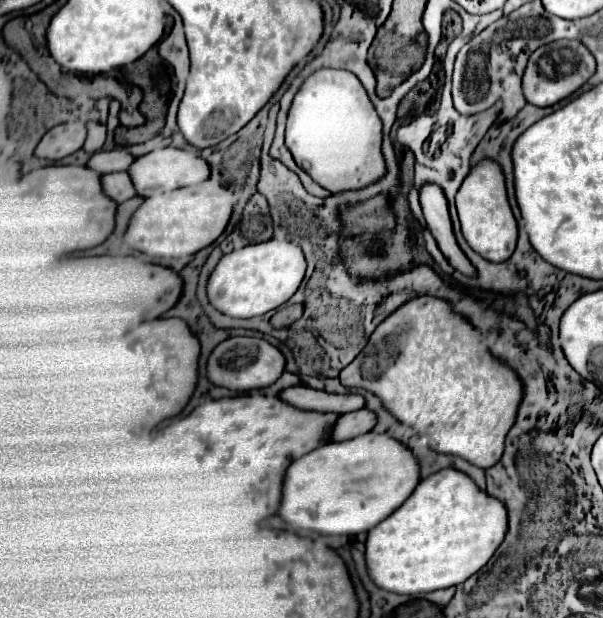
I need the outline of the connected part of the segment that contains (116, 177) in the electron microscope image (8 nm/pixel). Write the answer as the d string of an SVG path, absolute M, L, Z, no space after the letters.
M112 172L112 174L104 174L102 176L102 190L106 192L106 196L110 196L110 200L114 200L116 204L122 204L124 200L136 196L134 186L130 182L130 176L126 172Z

